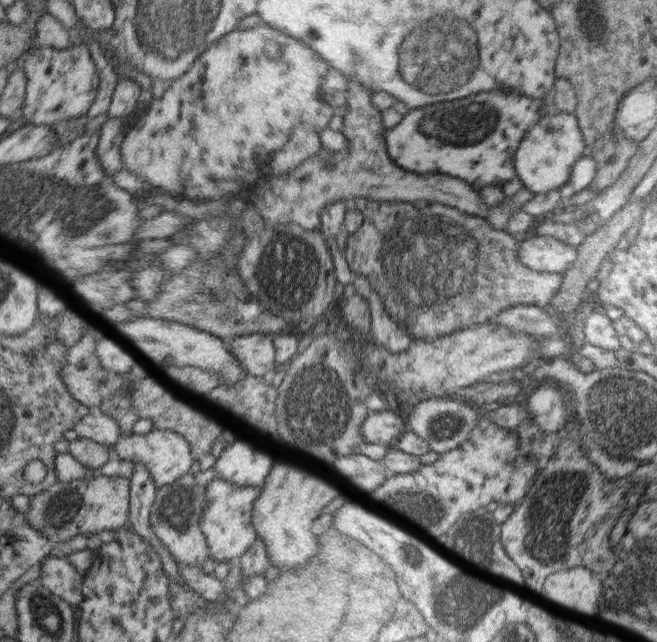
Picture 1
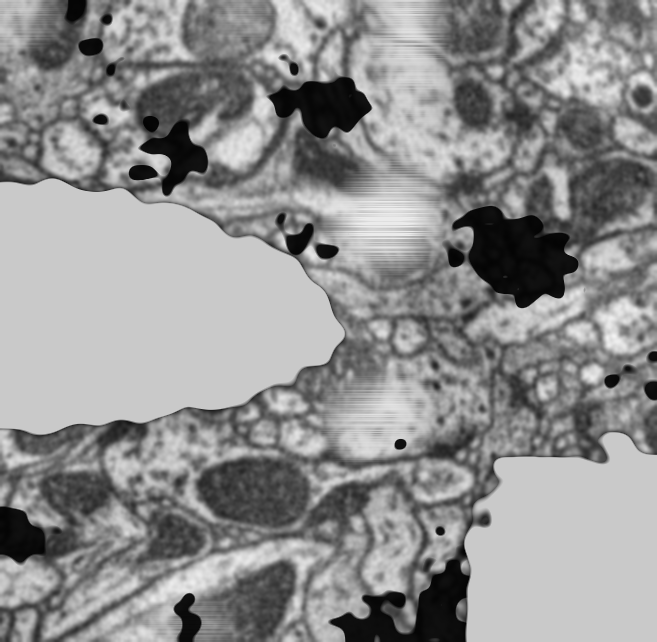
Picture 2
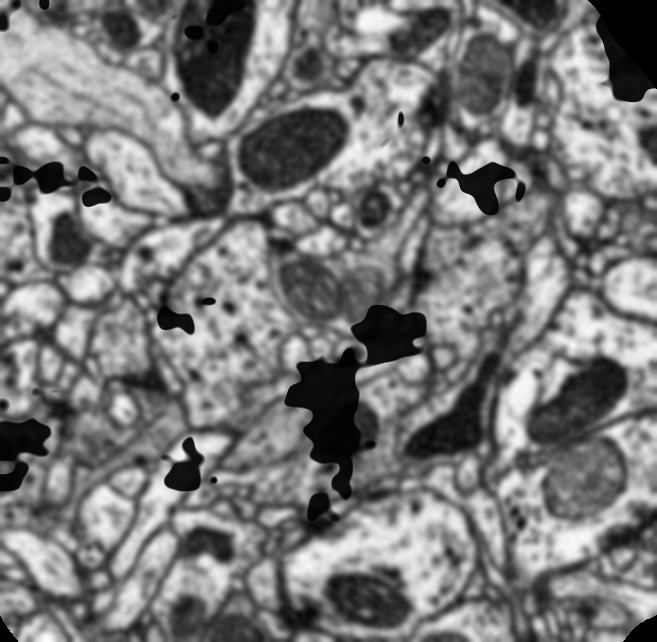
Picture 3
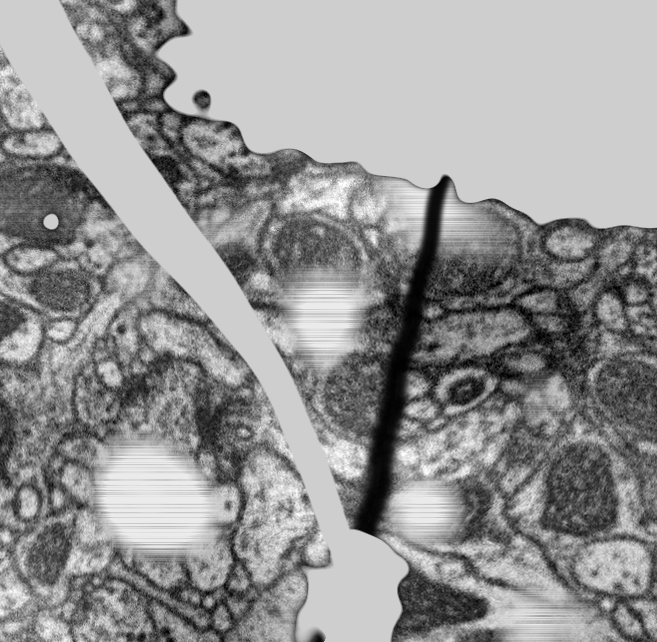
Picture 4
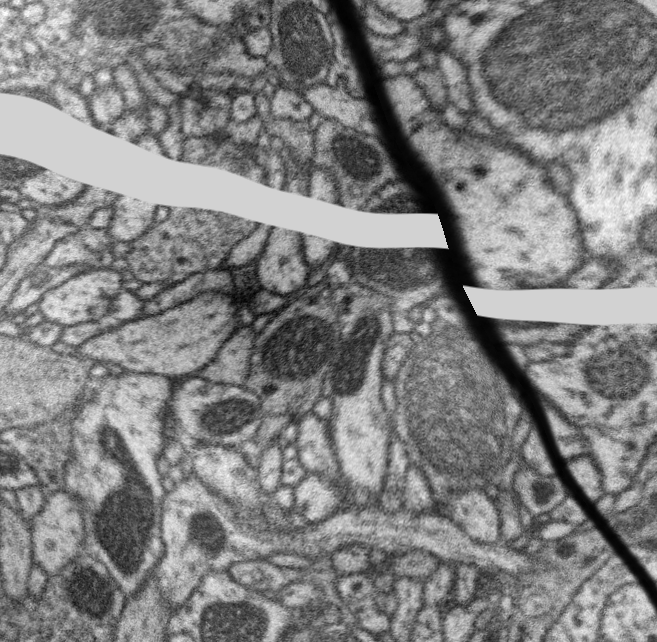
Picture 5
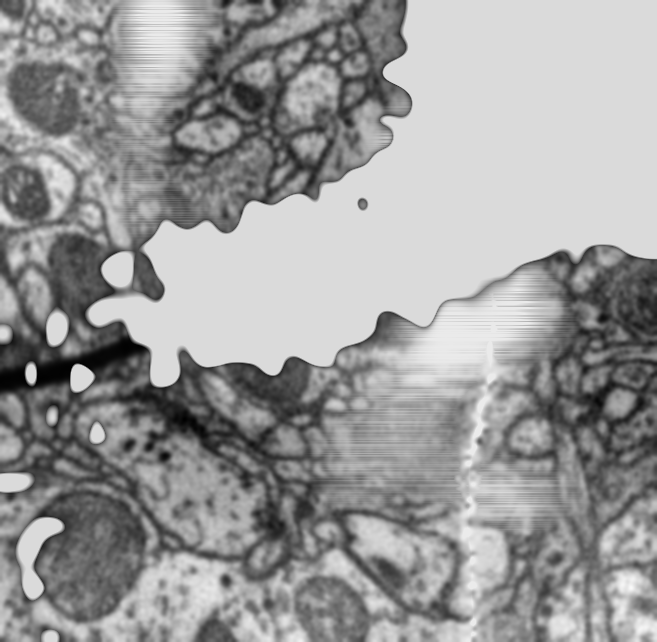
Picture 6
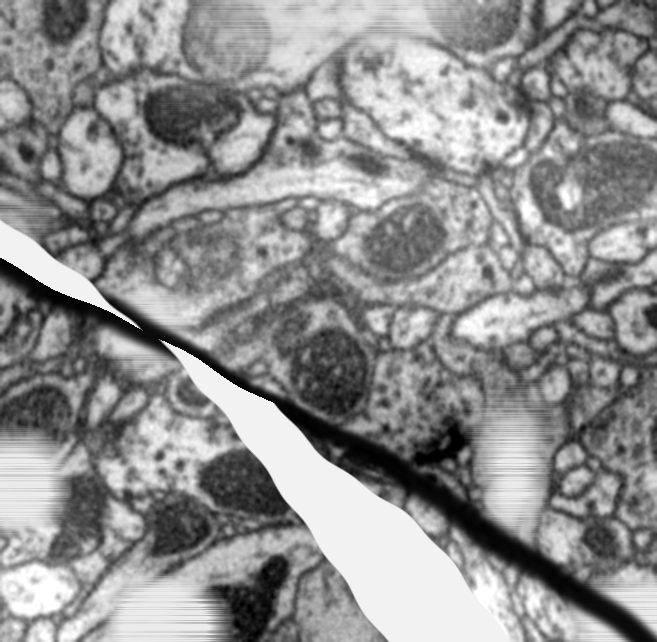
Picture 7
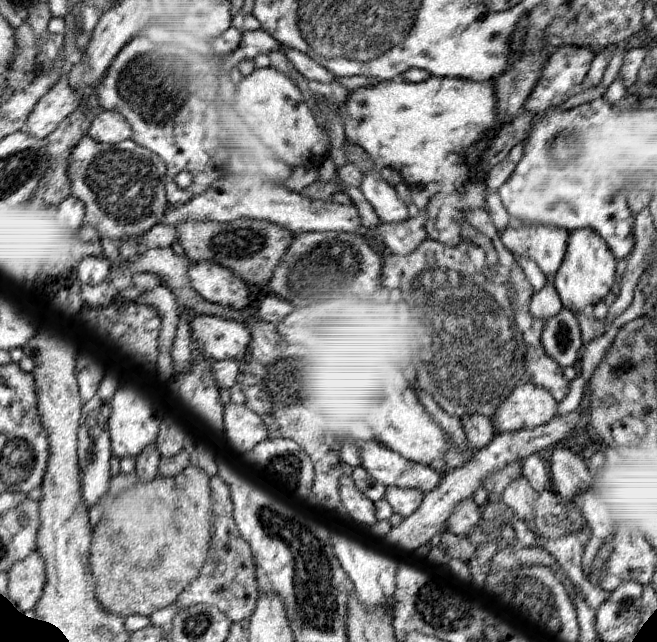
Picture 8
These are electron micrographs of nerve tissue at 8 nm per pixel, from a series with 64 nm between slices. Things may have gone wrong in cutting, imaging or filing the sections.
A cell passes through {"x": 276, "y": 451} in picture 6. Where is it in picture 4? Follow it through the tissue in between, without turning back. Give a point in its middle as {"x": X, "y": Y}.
{"x": 367, "y": 208}

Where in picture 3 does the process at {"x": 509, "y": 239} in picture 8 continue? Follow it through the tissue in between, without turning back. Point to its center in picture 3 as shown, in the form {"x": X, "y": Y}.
{"x": 588, "y": 371}

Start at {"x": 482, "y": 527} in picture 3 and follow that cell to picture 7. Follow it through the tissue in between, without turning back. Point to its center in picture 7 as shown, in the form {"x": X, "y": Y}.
{"x": 324, "y": 84}

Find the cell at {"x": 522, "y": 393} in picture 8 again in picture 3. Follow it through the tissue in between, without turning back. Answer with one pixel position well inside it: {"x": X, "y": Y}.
{"x": 581, "y": 210}

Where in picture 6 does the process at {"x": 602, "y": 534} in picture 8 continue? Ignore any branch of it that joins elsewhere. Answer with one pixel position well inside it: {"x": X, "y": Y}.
{"x": 618, "y": 402}

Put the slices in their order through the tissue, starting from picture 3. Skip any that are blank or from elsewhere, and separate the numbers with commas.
3, 2, 7, 1, 4, 6, 5, 8

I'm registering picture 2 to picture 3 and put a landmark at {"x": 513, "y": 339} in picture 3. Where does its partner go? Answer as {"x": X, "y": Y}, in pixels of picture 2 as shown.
{"x": 203, "y": 201}

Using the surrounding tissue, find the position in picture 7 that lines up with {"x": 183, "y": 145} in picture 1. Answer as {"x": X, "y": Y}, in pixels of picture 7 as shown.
{"x": 477, "y": 129}

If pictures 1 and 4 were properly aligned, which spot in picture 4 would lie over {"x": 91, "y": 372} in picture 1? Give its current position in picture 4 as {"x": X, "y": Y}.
{"x": 89, "y": 392}

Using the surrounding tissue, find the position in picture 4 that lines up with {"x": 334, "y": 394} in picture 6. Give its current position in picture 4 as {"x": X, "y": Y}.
{"x": 396, "y": 277}

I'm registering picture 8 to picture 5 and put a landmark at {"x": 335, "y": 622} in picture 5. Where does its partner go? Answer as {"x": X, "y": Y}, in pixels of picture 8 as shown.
{"x": 484, "y": 570}

